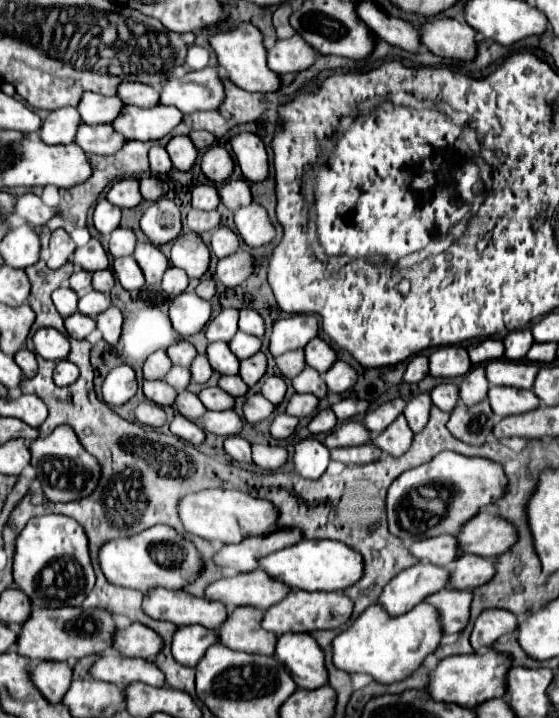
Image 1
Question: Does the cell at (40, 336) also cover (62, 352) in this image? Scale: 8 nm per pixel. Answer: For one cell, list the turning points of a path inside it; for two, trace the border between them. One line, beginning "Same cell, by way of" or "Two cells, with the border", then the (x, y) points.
Same cell, by way of (60, 351)

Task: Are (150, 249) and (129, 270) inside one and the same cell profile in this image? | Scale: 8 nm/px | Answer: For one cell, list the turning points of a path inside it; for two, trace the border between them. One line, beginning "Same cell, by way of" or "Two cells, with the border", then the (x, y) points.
Two cells, with the border (133, 256), (136, 259), (138, 266), (140, 266), (141, 271), (144, 273), (146, 286)

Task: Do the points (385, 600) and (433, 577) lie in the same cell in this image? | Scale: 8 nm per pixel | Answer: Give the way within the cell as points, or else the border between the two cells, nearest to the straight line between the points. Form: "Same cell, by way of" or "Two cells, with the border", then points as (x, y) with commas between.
Same cell, by way of (433, 580)

